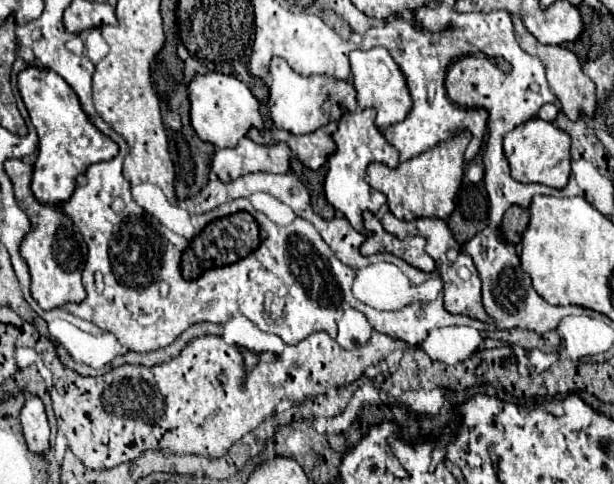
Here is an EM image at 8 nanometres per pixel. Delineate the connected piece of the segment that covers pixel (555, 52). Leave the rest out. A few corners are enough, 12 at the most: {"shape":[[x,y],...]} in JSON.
{"shape":[[513,18],[521,48],[541,58],[569,120],[595,114],[595,86],[573,52],[541,44]]}

